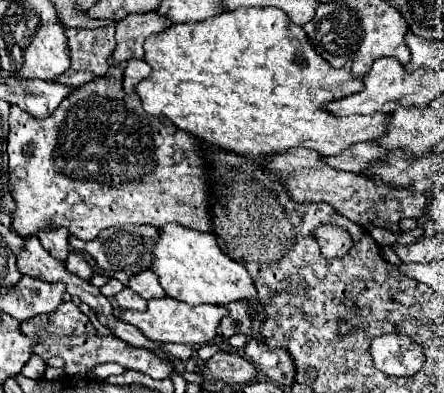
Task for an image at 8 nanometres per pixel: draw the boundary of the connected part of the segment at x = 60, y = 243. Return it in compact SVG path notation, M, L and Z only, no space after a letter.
M54 229L54 231L38 233L38 239L40 239L42 247L48 249L48 253L58 261L66 261L68 255L70 255L68 237L70 237L70 233L66 229Z

